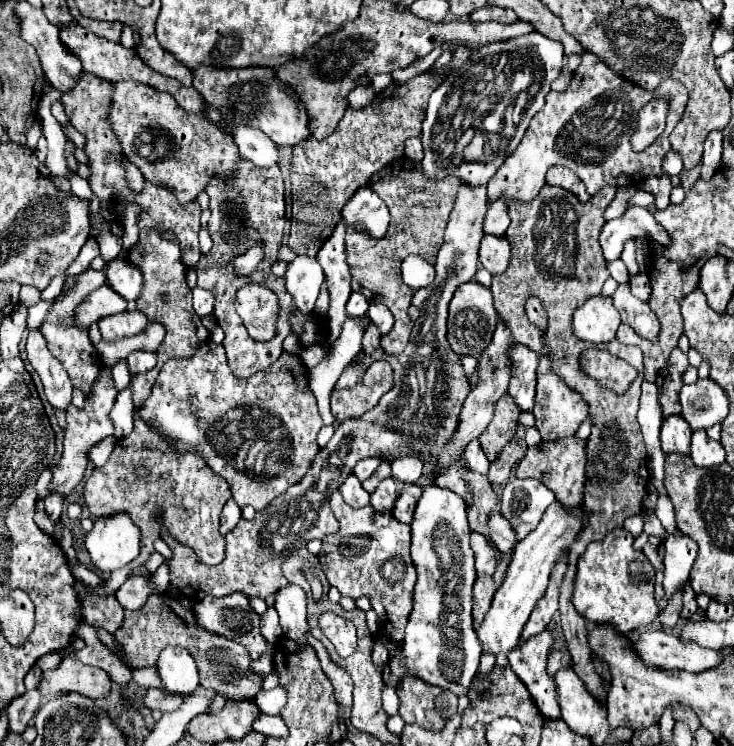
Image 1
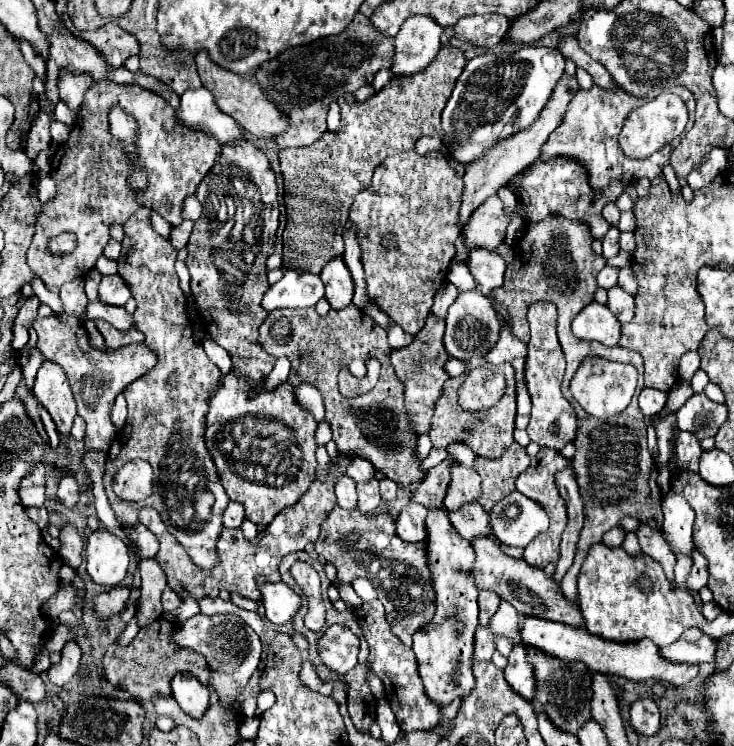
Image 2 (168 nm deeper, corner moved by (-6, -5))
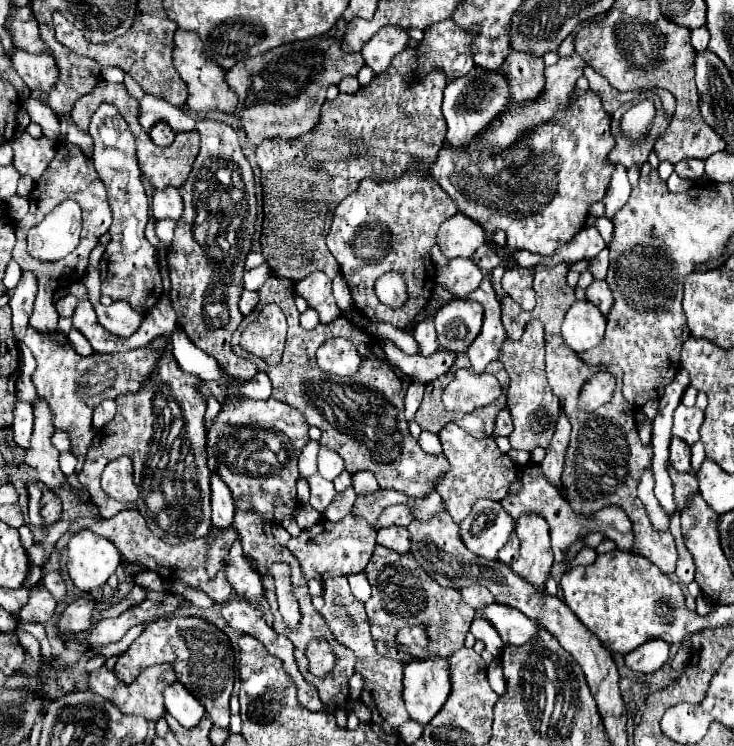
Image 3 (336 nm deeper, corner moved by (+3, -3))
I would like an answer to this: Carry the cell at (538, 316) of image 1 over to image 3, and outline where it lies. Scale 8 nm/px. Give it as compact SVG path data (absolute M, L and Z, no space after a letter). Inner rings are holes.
M531 321L519 341L505 339L499 361L511 377L507 391L507 409L513 419L513 433L509 443L517 451L533 451L537 447L547 449L559 417L559 399L553 395L545 377L545 335L539 321Z

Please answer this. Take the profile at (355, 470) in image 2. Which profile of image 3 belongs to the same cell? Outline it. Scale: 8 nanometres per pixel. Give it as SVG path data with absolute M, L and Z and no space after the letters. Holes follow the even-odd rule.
M319 447L319 455L317 455L317 473L327 479L327 481L333 481L339 473L343 471L343 459L327 449L327 447Z

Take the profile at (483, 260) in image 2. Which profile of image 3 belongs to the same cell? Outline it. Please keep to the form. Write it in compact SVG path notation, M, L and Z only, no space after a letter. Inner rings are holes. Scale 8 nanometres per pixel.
M453 259L445 267L437 267L437 285L453 295L453 299L469 299L479 287L483 271L471 259Z

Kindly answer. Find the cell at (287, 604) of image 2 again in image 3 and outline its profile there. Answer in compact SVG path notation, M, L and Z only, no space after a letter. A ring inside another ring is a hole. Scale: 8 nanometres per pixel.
M237 539L227 555L227 565L225 565L225 579L229 585L235 589L235 593L243 599L249 601L259 601L263 599L263 585L261 577L249 567L247 559L243 557L241 541Z

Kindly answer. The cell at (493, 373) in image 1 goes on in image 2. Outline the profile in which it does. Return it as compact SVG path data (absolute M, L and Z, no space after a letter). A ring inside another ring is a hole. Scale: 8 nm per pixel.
M446 457L440 465L432 467L426 473L426 479L416 489L416 495L412 497L412 501L418 501L426 507L442 507L444 489L448 489L448 465L454 465L450 457Z

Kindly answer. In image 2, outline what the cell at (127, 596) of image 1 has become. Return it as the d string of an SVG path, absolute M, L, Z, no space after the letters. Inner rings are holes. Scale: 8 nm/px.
M116 585L110 591L102 593L96 597L96 609L100 619L108 619L110 615L118 615L126 609L126 601L130 599L130 591L132 587L124 587L124 585Z

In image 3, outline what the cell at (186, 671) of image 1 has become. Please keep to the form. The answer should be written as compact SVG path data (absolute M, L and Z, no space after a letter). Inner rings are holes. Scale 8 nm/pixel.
M173 683L165 689L165 707L167 713L185 729L199 725L205 717L205 707L181 683Z

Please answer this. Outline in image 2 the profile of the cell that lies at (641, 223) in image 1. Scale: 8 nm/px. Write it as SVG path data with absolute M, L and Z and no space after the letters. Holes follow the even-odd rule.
M612 227L612 229L604 235L602 247L604 247L604 257L606 257L606 259L616 257L616 255L620 253L620 243L618 243L618 239L620 239L620 231L618 231L616 227Z

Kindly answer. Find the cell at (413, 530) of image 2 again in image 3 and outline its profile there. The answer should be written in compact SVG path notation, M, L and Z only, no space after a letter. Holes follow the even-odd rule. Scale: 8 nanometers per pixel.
M387 527L387 529L377 531L377 543L395 553L401 553L401 555L407 553L411 547L409 533L405 527Z

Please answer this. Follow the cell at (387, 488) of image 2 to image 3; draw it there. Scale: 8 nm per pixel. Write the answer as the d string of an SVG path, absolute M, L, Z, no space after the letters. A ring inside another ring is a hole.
M357 471L357 473L353 473L351 475L351 483L353 483L353 489L355 489L357 495L365 495L365 493L371 493L371 491L379 489L375 475L371 475L369 471Z

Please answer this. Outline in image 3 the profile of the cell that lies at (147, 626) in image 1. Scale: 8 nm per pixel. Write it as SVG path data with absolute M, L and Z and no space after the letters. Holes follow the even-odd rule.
M153 665L151 669L145 669L131 685L125 685L119 679L115 679L115 673L107 671L105 667L99 667L97 671L93 671L89 675L89 691L109 699L125 715L141 715L147 721L157 721L157 719L165 717L165 705L161 705L161 695L163 695L163 689L171 683L175 683L175 673L173 673L171 665Z

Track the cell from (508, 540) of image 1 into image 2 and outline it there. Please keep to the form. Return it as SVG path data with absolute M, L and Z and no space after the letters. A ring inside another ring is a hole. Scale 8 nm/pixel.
M480 503L462 505L458 511L450 511L450 521L462 537L468 541L476 541L476 537L494 537L492 527L488 527L488 511Z

